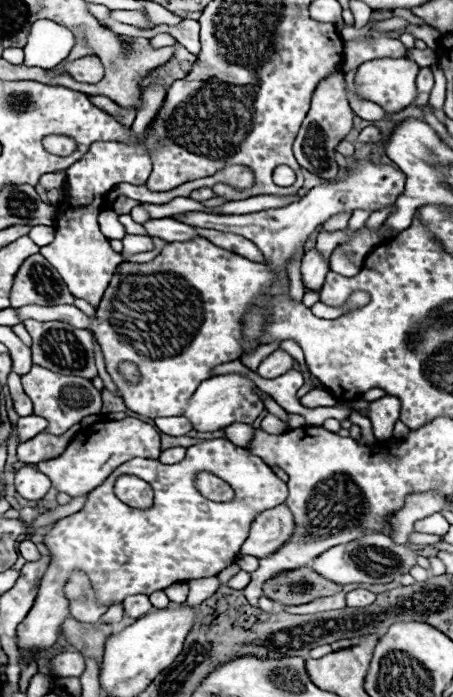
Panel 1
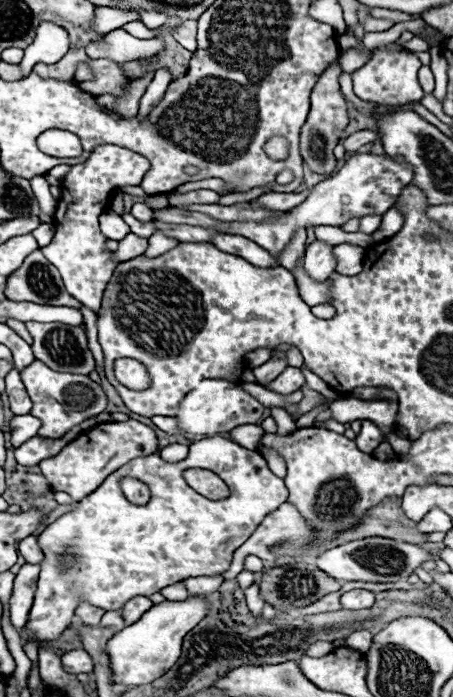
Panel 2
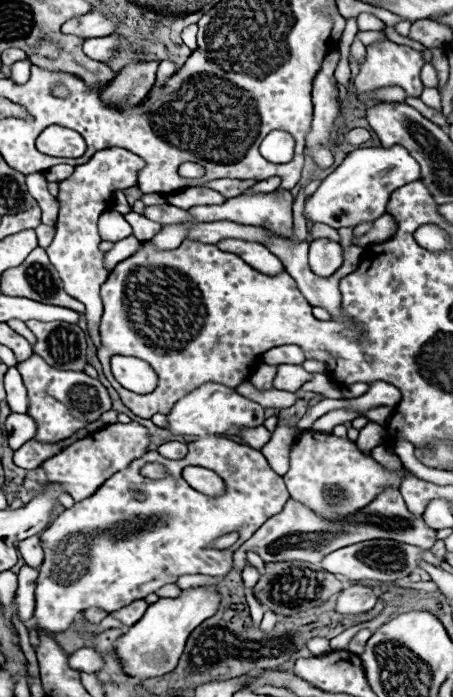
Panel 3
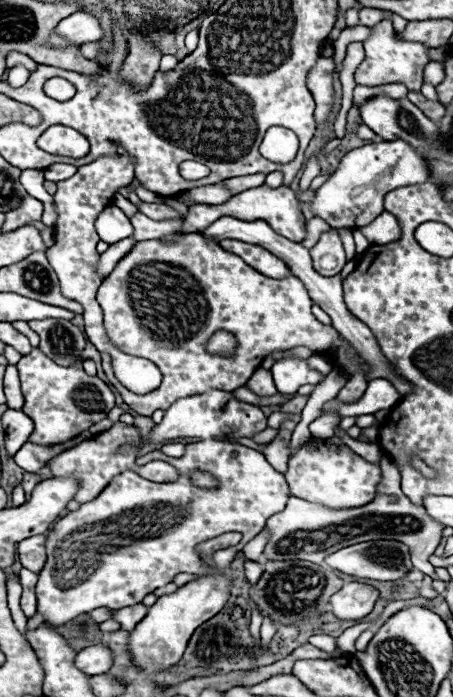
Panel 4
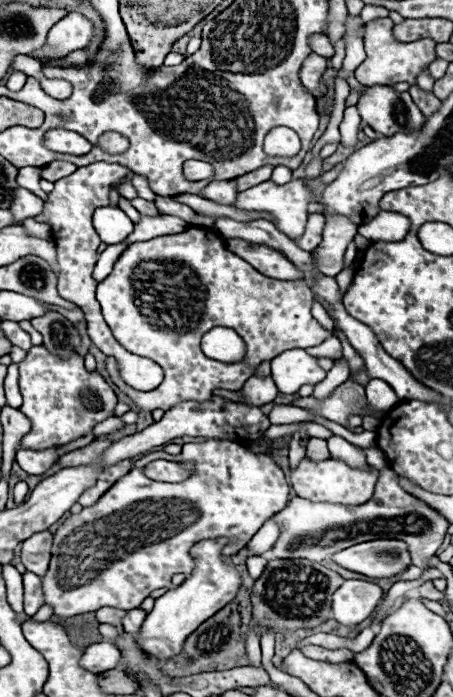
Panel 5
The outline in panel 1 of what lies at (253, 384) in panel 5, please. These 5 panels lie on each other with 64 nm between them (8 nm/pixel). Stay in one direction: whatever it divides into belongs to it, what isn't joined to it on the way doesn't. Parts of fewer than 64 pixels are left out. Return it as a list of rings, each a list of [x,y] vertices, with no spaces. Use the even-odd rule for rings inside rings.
[[[274,350],[268,358],[262,360],[262,364],[258,366],[256,372],[262,378],[278,378],[280,374],[284,374],[292,368],[294,368],[294,358],[284,350]]]

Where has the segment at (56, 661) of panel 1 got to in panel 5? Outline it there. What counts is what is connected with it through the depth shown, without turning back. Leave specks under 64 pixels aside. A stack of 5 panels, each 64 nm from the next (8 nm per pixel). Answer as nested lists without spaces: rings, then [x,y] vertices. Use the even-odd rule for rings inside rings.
[[[98,642],[84,650],[80,666],[94,674],[102,674],[106,670],[116,668],[118,660],[120,660],[120,650],[112,642]]]

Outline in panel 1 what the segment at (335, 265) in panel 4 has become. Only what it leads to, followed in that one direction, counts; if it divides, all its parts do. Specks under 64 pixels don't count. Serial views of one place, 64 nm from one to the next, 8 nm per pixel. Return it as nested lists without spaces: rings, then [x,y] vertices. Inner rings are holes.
[[[316,250],[306,252],[302,258],[302,266],[300,266],[304,290],[306,292],[320,292],[328,270],[330,270],[328,264],[322,260],[322,256]]]

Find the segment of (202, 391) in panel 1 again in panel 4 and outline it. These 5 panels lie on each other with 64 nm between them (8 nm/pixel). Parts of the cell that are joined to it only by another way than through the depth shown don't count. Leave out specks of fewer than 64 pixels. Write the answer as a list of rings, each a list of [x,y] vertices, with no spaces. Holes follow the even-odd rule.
[[[206,390],[202,394],[194,394],[188,398],[180,398],[174,402],[168,412],[164,412],[164,420],[156,424],[156,428],[148,434],[148,440],[142,438],[142,444],[146,442],[162,442],[168,438],[250,438],[256,432],[266,428],[266,416],[262,414],[260,406],[240,402],[232,396],[232,392],[226,390]]]

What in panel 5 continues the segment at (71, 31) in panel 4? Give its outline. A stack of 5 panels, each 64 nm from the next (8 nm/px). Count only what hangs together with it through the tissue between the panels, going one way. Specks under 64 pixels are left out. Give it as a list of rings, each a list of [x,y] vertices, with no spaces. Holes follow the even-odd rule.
[[[72,12],[52,26],[52,30],[48,32],[46,46],[38,54],[34,54],[34,58],[40,60],[42,54],[44,56],[70,54],[74,50],[86,48],[92,38],[94,38],[94,24],[82,14]]]

